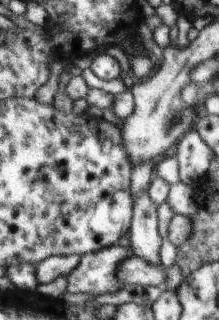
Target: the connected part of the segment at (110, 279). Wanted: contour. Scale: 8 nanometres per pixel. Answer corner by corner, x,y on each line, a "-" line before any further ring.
116,244
81,256
78,266
67,276
66,291
72,294
93,294
94,296
117,292
118,267
132,255
134,254
131,244
128,247

